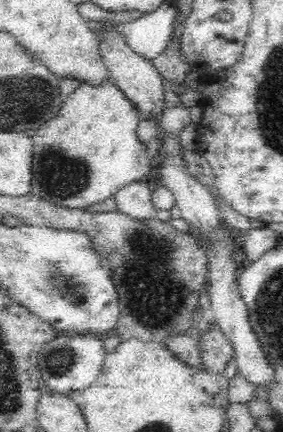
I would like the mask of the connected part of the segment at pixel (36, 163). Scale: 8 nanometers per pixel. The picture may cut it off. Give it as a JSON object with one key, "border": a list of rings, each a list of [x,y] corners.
{"border":[[[110,77],[97,85],[82,81],[72,94],[68,94],[58,116],[47,121],[31,138],[31,192],[54,204],[81,209],[102,202],[122,187],[140,181],[152,170],[147,146],[137,133],[140,115],[138,105],[134,105]]]}

